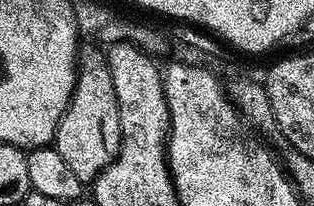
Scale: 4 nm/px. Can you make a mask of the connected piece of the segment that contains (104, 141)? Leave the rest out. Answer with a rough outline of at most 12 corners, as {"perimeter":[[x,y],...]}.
{"perimeter":[[83,47],[52,146],[92,182],[122,131],[107,53]]}

